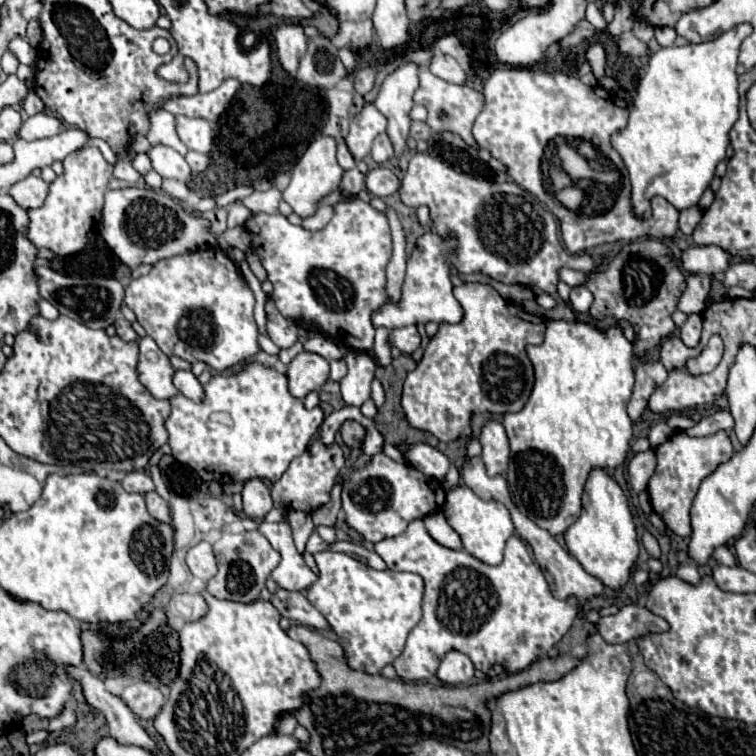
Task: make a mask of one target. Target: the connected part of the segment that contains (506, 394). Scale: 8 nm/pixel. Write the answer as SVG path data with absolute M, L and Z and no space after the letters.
M465 282L453 290L457 302L463 308L463 320L459 324L439 324L437 334L429 340L423 358L417 362L417 368L407 374L403 386L401 406L407 420L419 428L431 432L441 442L451 442L459 436L469 436L469 418L473 412L519 412L533 388L533 366L527 358L527 344L541 344L545 334L543 318L525 312L521 306L501 298L501 294L481 282Z

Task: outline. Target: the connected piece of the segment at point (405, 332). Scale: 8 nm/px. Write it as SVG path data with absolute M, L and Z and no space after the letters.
M403 326L403 328L395 328L389 334L389 342L391 346L399 348L405 354L411 354L419 348L421 344L421 336L417 332L417 326Z

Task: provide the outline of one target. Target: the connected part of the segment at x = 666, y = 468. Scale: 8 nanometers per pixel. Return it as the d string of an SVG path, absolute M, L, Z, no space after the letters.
M677 430L665 444L657 446L657 470L649 480L647 492L653 504L653 510L663 518L667 528L677 536L691 536L691 520L689 510L693 498L699 490L699 484L705 476L709 476L721 462L729 460L733 454L733 446L723 430L715 432L713 436L689 436L683 430Z

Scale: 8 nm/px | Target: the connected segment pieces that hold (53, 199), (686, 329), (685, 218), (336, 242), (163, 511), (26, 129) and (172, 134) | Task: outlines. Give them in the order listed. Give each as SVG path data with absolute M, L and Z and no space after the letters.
M83 148L63 160L65 172L49 184L49 194L43 206L27 210L29 230L27 238L37 248L49 248L55 256L69 256L81 252L93 242L101 228L101 208L107 184L113 178L113 164L109 164L99 148Z
M689 314L687 322L679 328L679 336L685 342L685 346L697 346L699 338L701 338L701 316Z
M699 206L685 208L685 210L681 210L681 214L679 214L679 230L681 230L683 234L691 234L699 220L701 220L701 210L699 210Z
M347 196L333 206L331 222L317 230L305 230L303 226L293 226L283 214L255 212L247 218L245 230L251 238L251 248L259 256L263 268L273 284L273 300L285 318L301 320L317 326L323 334L341 340L345 348L367 352L373 348L375 328L371 324L371 312L379 308L385 300L385 268L391 258L391 230L387 216L375 210L369 202L359 196Z
M147 492L145 494L145 502L147 502L147 510L149 510L149 514L153 518L157 518L159 522L171 522L167 502L157 492Z
M39 112L35 116L29 116L23 122L23 126L19 130L19 136L23 140L39 140L39 138L55 136L55 134L59 134L63 130L67 130L67 128L57 116L53 116L49 112Z
M160 109L154 114L157 114L159 120L155 120L155 116L149 114L149 132L147 132L149 142L151 144L165 144L175 150L181 150L183 144L181 144L176 131L174 115L164 109Z

